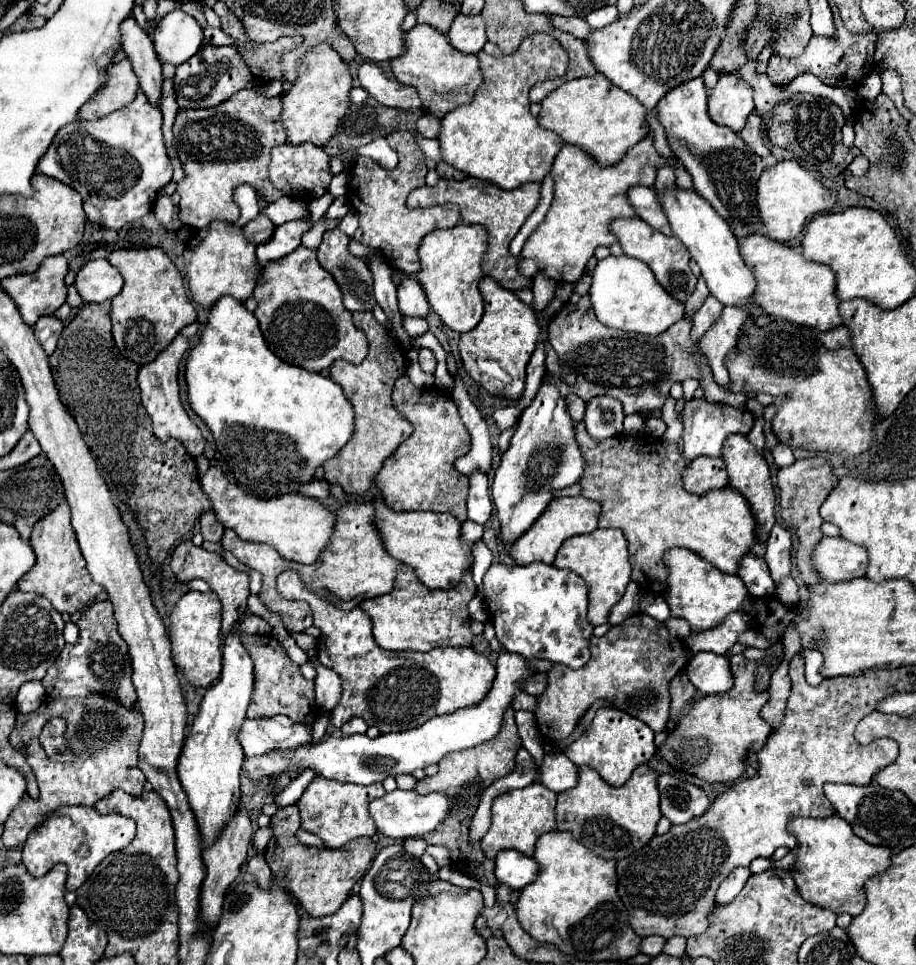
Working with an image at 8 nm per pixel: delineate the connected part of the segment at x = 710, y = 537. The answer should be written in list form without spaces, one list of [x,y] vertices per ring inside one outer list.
[[[583,423],[575,425],[575,437],[583,451],[583,457],[587,459],[587,467],[583,477],[579,479],[583,487],[583,495],[597,501],[601,505],[599,515],[599,527],[615,527],[623,529],[625,539],[629,543],[629,561],[633,567],[633,581],[645,591],[645,593],[663,593],[665,591],[665,579],[667,579],[667,565],[663,563],[663,555],[673,547],[687,547],[695,553],[699,553],[703,559],[713,563],[717,569],[725,573],[739,571],[739,561],[751,553],[751,547],[757,543],[757,521],[755,515],[747,503],[747,499],[731,489],[715,489],[703,495],[695,495],[685,491],[683,487],[683,469],[685,465],[679,463],[679,459],[685,459],[675,443],[667,443],[663,439],[653,439],[649,435],[639,435],[635,439],[629,439],[625,435],[611,437],[607,441],[593,441]]]

